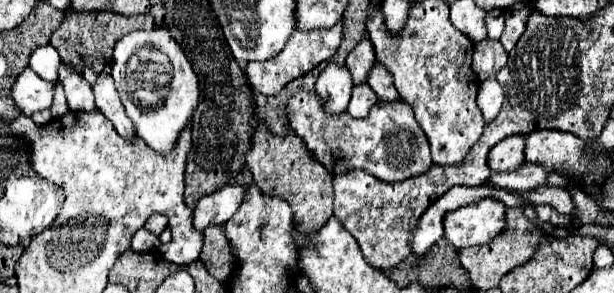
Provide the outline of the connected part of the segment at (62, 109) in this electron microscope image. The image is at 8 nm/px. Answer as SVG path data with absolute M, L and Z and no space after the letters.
M58 83L55 88L54 98L50 110L53 119L56 120L71 112L66 102L63 87L60 83Z

